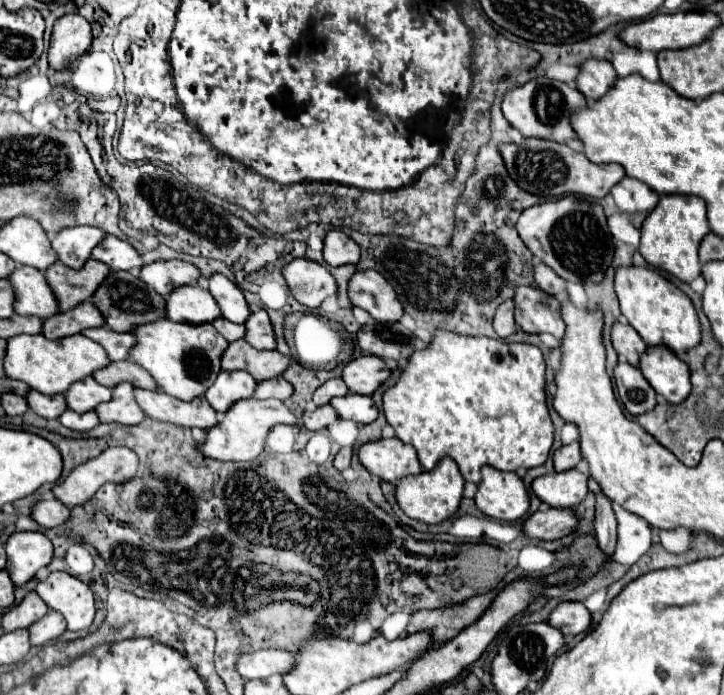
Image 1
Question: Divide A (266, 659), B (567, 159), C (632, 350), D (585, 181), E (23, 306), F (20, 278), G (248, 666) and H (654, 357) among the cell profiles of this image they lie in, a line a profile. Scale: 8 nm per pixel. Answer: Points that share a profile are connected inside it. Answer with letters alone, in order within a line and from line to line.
A G
B D
C
E F
H

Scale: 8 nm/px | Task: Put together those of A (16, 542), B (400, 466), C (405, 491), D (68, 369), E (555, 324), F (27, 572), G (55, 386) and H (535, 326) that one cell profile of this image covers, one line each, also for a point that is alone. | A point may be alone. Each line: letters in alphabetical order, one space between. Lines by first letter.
A F
B
C
D G
E H

